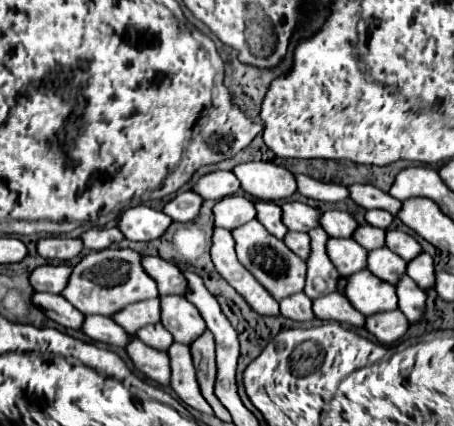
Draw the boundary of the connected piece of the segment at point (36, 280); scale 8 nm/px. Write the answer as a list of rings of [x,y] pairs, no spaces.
[[[43,265],[31,273],[31,285],[35,291],[45,293],[61,293],[71,277],[73,267],[69,265]]]

